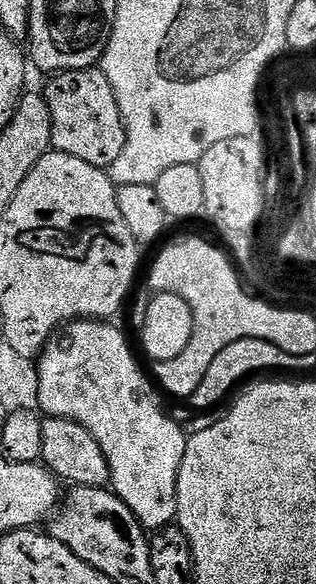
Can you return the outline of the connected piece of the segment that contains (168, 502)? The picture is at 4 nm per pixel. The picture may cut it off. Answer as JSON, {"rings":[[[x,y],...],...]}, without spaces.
{"rings":[[[75,320],[65,325],[51,339],[42,355],[37,357],[36,360],[39,376],[38,408],[46,416],[59,416],[84,426],[84,430],[88,430],[88,434],[92,434],[92,438],[96,438],[96,442],[100,442],[100,450],[104,450],[104,454],[108,458],[108,466],[110,467],[109,487],[114,495],[122,499],[124,506],[128,506],[128,510],[132,510],[132,514],[141,522],[143,528],[147,530],[166,528],[169,524],[175,523],[178,514],[178,471],[180,470],[180,462],[184,462],[184,450],[186,449],[188,436],[187,433],[182,433],[181,426],[154,401],[155,389],[152,387],[151,377],[147,373],[147,377],[142,373],[142,368],[138,365],[138,360],[134,357],[134,352],[130,349],[125,334],[120,329],[113,328],[110,324],[113,323],[100,320]]]}

